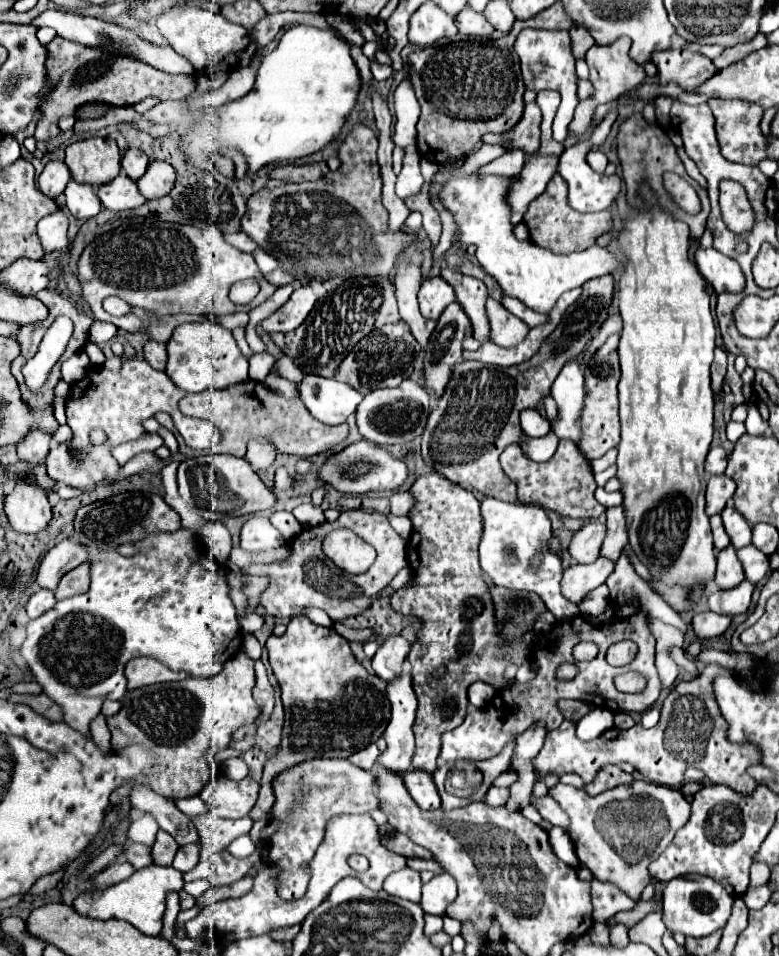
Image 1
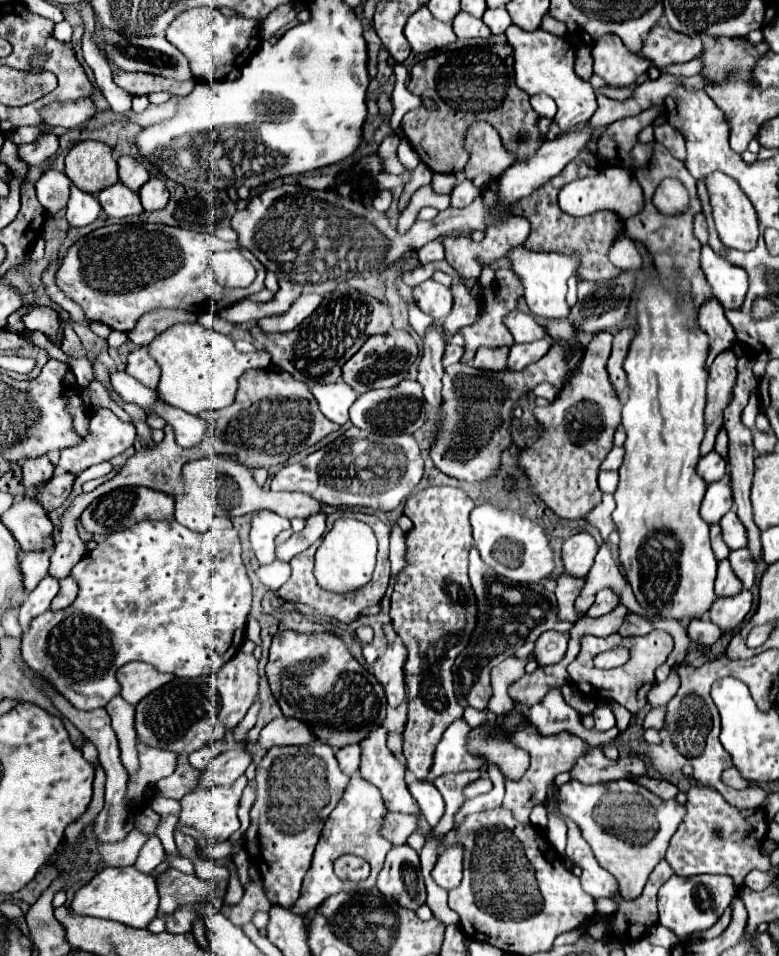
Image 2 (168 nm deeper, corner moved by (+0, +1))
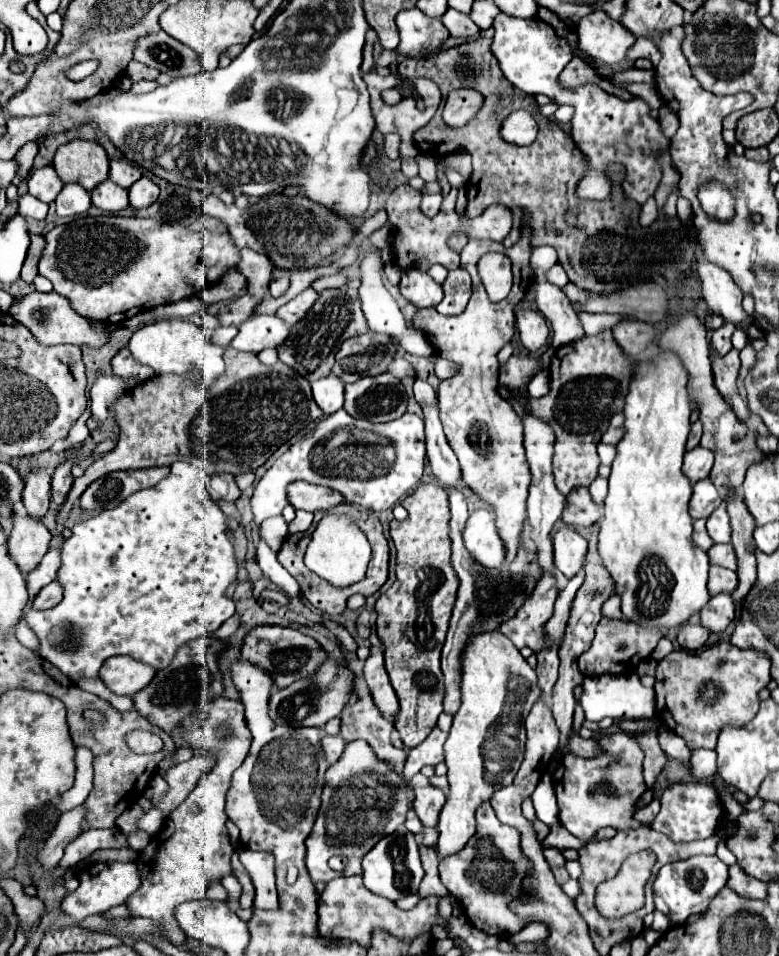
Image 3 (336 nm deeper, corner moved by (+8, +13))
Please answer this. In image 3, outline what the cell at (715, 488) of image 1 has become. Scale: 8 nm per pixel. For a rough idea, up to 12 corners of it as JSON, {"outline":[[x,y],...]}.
{"outline":[[709,479],[693,485],[689,513],[707,519],[723,497]]}

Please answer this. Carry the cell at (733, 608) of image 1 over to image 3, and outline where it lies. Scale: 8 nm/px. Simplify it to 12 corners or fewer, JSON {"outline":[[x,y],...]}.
{"outline":[[729,593],[709,599],[701,625],[721,633],[735,617]]}

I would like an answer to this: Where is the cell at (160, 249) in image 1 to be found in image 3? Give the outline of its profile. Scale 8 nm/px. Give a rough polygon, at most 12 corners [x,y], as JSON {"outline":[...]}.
{"outline":[[79,217],[39,275],[117,325],[235,269],[229,235]]}

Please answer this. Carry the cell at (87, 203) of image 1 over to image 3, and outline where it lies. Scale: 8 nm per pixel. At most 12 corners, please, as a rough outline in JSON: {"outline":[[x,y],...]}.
{"outline":[[67,183],[55,199],[57,215],[79,215],[91,195]]}

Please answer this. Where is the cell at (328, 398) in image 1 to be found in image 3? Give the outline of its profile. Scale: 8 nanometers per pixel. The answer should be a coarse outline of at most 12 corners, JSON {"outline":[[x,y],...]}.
{"outline":[[329,375],[311,383],[325,415],[343,407],[343,381]]}

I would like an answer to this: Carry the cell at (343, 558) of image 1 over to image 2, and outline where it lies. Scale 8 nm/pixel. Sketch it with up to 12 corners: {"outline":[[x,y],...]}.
{"outline":[[341,517],[315,553],[315,579],[327,591],[371,581],[373,529]]}

